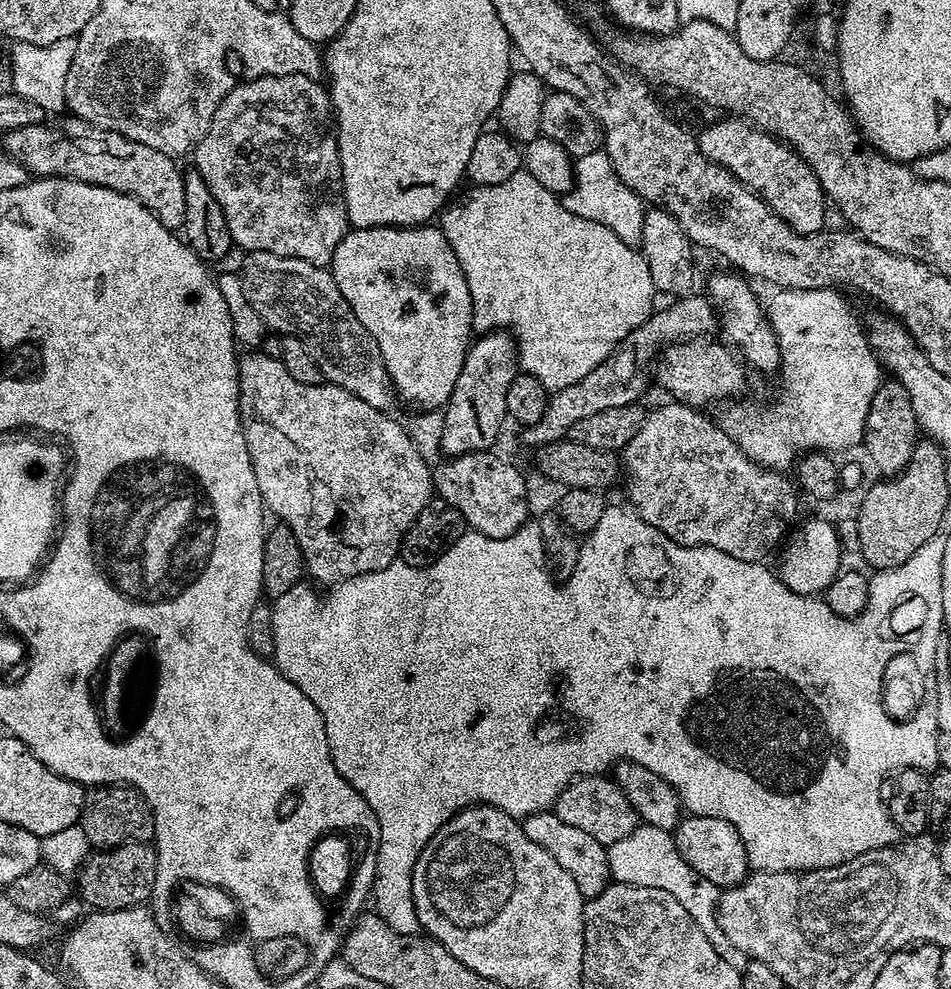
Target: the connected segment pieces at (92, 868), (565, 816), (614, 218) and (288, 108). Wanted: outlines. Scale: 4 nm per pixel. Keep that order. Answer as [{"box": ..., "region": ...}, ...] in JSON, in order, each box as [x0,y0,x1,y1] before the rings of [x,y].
[{"box":[83,842,156,912],"region":[[[145,842],[123,844],[117,848],[101,851],[87,861],[83,876],[84,884],[88,887],[88,900],[93,904],[93,909],[119,912],[121,908],[135,908],[143,905],[151,897],[156,877],[155,847]]]},{"box":[554,775,638,845],"region":[[[607,775],[581,776],[561,788],[556,798],[554,811],[562,822],[575,826],[590,834],[590,838],[598,838],[602,845],[610,845],[626,838],[638,827],[638,817],[634,806],[626,798],[626,794],[616,785],[615,779]]]},{"box":[563,151,645,248],"region":[[[607,151],[588,152],[575,161],[575,186],[563,197],[563,202],[566,210],[578,214],[578,218],[590,218],[590,222],[598,222],[598,226],[614,230],[614,234],[618,234],[626,246],[640,248],[645,201],[622,178],[618,178]]]},{"box":[195,74,350,268],"region":[[[286,74],[285,76],[259,76],[257,80],[246,80],[237,84],[234,90],[230,90],[230,94],[226,94],[226,98],[222,98],[218,110],[214,110],[210,130],[206,130],[206,134],[196,145],[195,156],[195,171],[202,174],[206,186],[210,186],[210,194],[214,194],[218,206],[222,206],[222,214],[226,214],[226,226],[230,230],[233,245],[237,249],[244,248],[243,250],[270,252],[279,256],[293,256],[316,264],[320,268],[328,268],[331,265],[334,250],[338,242],[342,242],[342,238],[350,231],[350,225],[344,201],[344,179],[340,165],[340,151],[336,141],[332,97],[328,95],[327,87],[319,79],[302,74]]]}]

